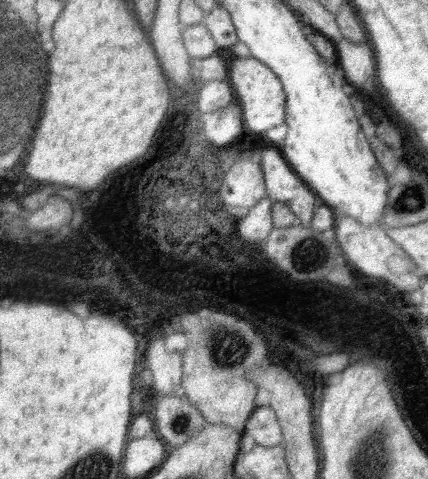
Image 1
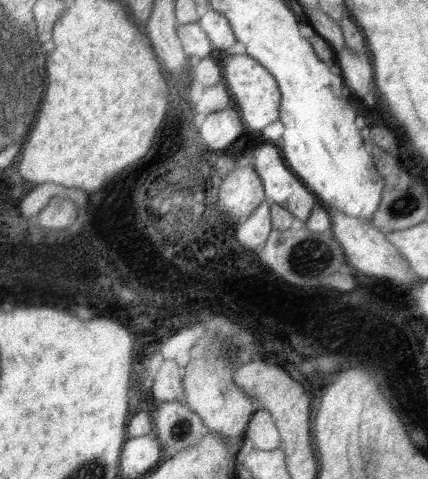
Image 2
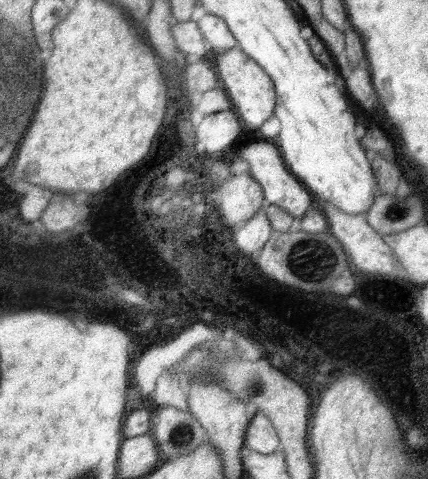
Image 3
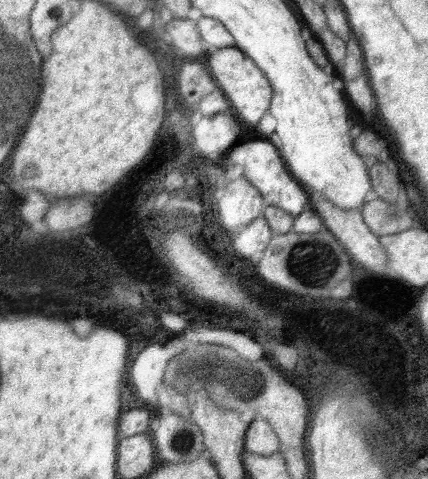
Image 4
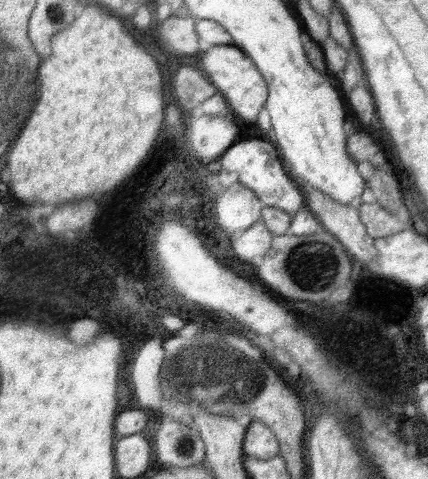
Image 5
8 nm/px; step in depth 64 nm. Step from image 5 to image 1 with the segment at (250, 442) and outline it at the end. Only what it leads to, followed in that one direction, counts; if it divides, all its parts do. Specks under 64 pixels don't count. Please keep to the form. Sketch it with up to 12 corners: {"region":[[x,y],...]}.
{"region":[[253,408],[243,432],[263,448],[283,444],[273,408]]}

